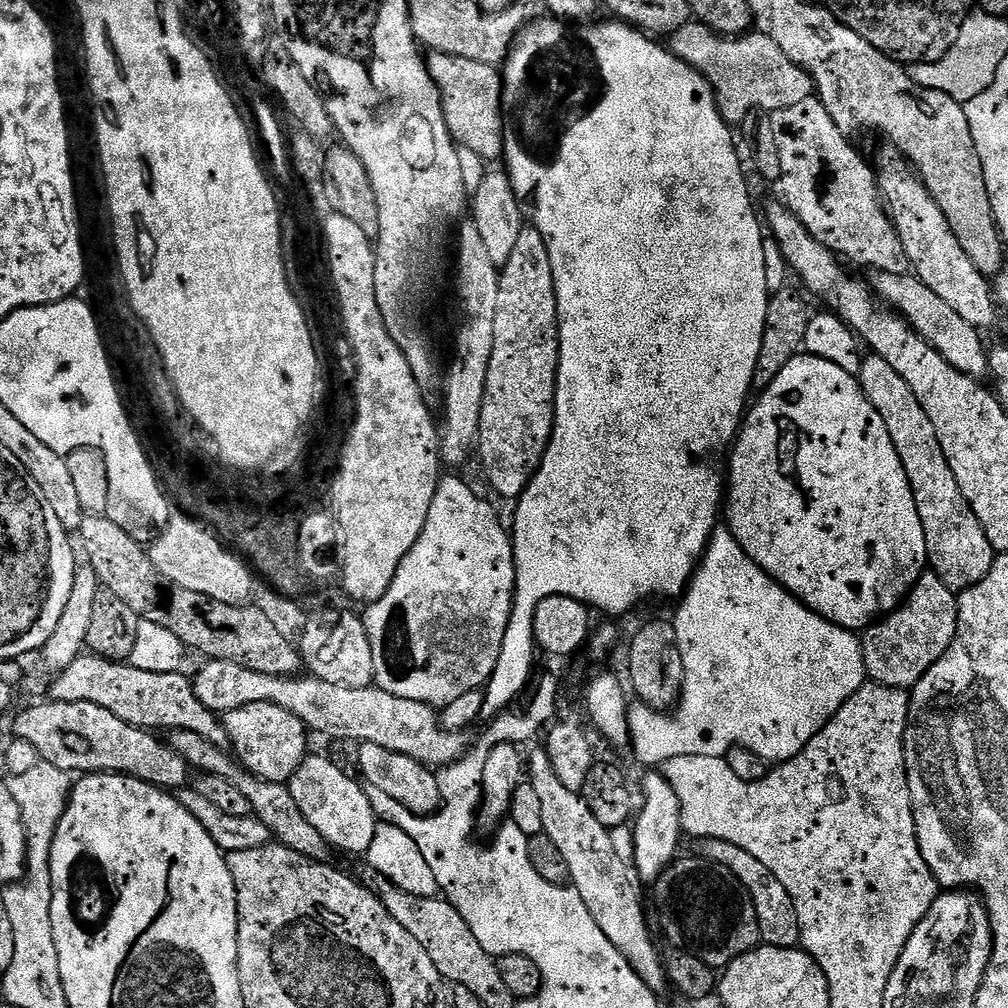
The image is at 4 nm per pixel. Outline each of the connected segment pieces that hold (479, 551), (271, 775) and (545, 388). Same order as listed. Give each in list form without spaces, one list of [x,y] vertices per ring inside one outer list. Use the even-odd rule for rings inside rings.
[[[448,474],[436,486],[434,502],[430,502],[430,514],[426,514],[426,522],[422,526],[422,534],[418,542],[402,558],[398,570],[394,574],[394,582],[373,604],[367,605],[362,619],[366,626],[366,634],[370,640],[370,650],[374,656],[375,687],[386,690],[390,694],[398,694],[398,698],[410,698],[414,702],[430,704],[437,710],[444,709],[448,703],[455,702],[462,694],[476,689],[483,689],[494,674],[494,666],[498,666],[498,654],[502,654],[502,638],[506,638],[506,626],[512,617],[512,601],[516,598],[516,563],[512,553],[512,537],[509,529],[500,525],[496,512],[467,484],[459,480],[456,474]]]
[[[254,702],[250,706],[223,713],[222,719],[231,751],[240,767],[266,782],[287,784],[298,766],[302,766],[305,756],[309,755],[309,729],[297,716],[290,714],[290,710],[282,710],[282,706]]]
[[[525,226],[522,234],[518,234],[514,251],[510,253],[510,262],[499,269],[499,274],[498,298],[494,306],[494,350],[490,354],[480,411],[478,460],[480,456],[480,464],[484,467],[484,476],[489,486],[512,502],[524,493],[524,487],[532,481],[552,437],[556,375],[560,365],[560,327],[554,270],[550,266],[546,242],[536,228]]]

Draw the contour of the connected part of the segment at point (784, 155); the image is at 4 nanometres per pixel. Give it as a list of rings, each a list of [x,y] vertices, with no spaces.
[[[815,95],[806,98],[806,102],[797,102],[794,106],[786,106],[782,110],[771,113],[774,126],[774,146],[778,146],[778,158],[782,158],[782,174],[778,187],[782,202],[802,222],[802,226],[822,246],[826,246],[837,257],[845,261],[853,260],[856,264],[875,272],[905,275],[910,265],[906,258],[906,250],[898,238],[892,225],[892,219],[880,202],[880,192],[876,187],[876,174],[871,163],[868,164],[856,153],[849,137],[838,126],[830,114],[826,114],[826,106]]]

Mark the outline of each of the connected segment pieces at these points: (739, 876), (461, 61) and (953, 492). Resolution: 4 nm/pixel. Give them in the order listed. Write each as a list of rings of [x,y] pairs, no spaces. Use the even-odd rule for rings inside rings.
[[[725,840],[703,841],[703,859],[708,862],[715,862],[723,871],[729,873],[737,885],[748,891],[748,897],[754,902],[754,910],[758,916],[760,927],[760,939],[765,945],[774,948],[795,948],[800,942],[800,927],[798,926],[798,914],[794,910],[794,902],[790,894],[786,894],[786,886],[754,858],[754,854],[746,854],[742,846],[734,846]]]
[[[432,52],[426,60],[430,78],[440,91],[442,110],[446,118],[446,126],[450,130],[452,139],[459,147],[474,150],[474,154],[481,156],[486,162],[499,161],[504,154],[504,117],[500,114],[500,99],[504,93],[502,72],[497,65],[486,62],[470,62],[470,58],[458,58],[454,54]]]
[[[868,354],[861,359],[858,373],[860,389],[866,394],[870,406],[882,414],[882,422],[886,422],[886,430],[890,430],[890,442],[894,442],[894,450],[898,450],[898,458],[902,458],[902,470],[906,470],[906,478],[910,482],[910,490],[914,494],[914,506],[918,506],[918,518],[922,518],[922,530],[926,534],[926,550],[928,551],[927,567],[935,572],[947,588],[963,590],[971,588],[992,568],[994,553],[974,510],[962,498],[962,490],[958,490],[958,482],[954,482],[954,470],[946,462],[946,454],[942,454],[942,446],[938,446],[938,434],[934,434],[934,426],[922,410],[918,398],[914,398],[914,390],[906,386],[906,378],[902,378],[890,362],[881,356]]]

